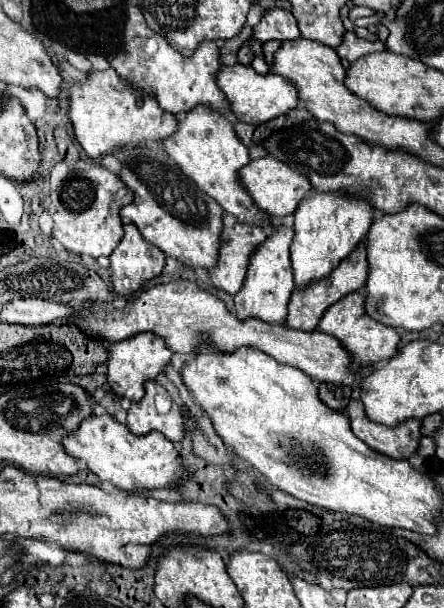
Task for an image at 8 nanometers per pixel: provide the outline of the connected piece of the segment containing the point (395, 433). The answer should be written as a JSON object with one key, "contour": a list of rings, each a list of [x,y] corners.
{"contour":[[[356,398],[350,400],[346,410],[348,410],[352,432],[376,452],[382,452],[392,458],[410,458],[418,450],[418,440],[420,440],[418,420],[410,418],[396,426],[376,424],[368,420],[364,412],[364,404]]]}

